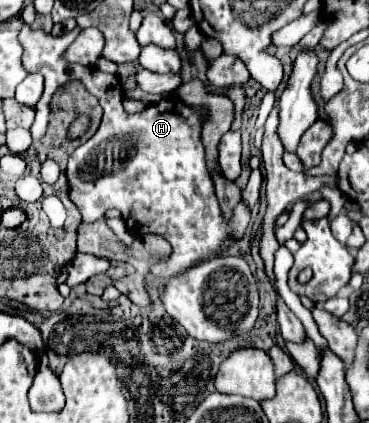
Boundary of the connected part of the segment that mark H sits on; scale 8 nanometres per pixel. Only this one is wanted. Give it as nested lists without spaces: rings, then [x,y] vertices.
[[[24,25],[20,31],[26,71],[44,75],[44,95],[42,101],[36,105],[30,133],[36,141],[46,133],[51,113],[50,101],[46,101],[46,97],[52,97],[68,81],[82,81],[86,91],[94,95],[104,109],[104,123],[100,123],[100,129],[94,137],[90,137],[70,155],[66,169],[70,201],[80,209],[86,223],[102,219],[106,209],[118,209],[128,231],[134,237],[164,237],[170,243],[172,252],[166,262],[159,262],[150,272],[168,280],[182,269],[194,265],[198,259],[212,257],[226,238],[233,237],[235,242],[242,238],[250,223],[251,211],[244,207],[244,203],[237,205],[235,233],[232,233],[232,227],[228,227],[222,219],[200,139],[202,109],[190,107],[180,99],[174,101],[166,98],[150,105],[140,115],[128,115],[122,107],[124,91],[116,75],[102,73],[96,67],[68,63],[64,59],[64,51],[78,37],[78,33],[80,27],[60,37],[44,31],[34,31],[28,25]]]

